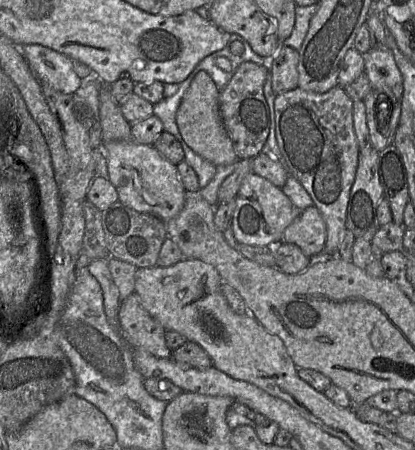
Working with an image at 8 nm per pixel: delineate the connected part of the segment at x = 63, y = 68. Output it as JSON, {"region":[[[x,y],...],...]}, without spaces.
{"region":[[[23,44],[17,46],[20,47],[30,70],[40,84],[49,85],[64,94],[75,93],[81,86],[83,79],[75,73],[68,56],[41,44]]]}

